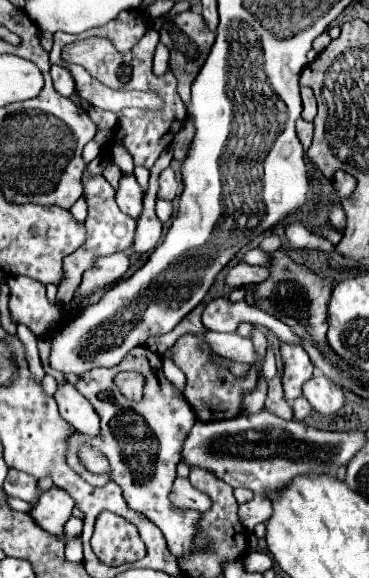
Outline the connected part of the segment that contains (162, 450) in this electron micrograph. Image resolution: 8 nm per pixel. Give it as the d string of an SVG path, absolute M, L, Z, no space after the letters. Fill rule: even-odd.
M135 348L135 350L131 350L131 352L125 356L125 360L123 360L119 366L115 366L115 368L93 368L91 372L85 372L85 374L81 376L81 382L77 384L77 390L93 404L93 408L95 408L97 414L101 416L101 428L103 428L103 432L101 432L101 436L95 436L95 438L93 438L93 436L87 436L87 434L81 434L81 432L73 434L71 440L69 440L71 446L69 446L67 462L69 462L69 466L80 476L83 476L89 484L93 486L103 486L98 485L98 478L95 478L93 472L87 472L87 468L82 466L78 456L83 444L89 444L89 446L93 446L95 450L99 450L99 452L109 460L109 466L111 466L111 472L109 472L107 476L103 476L103 478L117 482L117 484L121 486L121 490L123 490L123 496L125 496L127 504L129 504L133 510L145 514L151 522L155 522L155 524L161 528L161 532L163 532L163 536L165 536L165 540L167 540L169 552L179 560L179 558L185 558L185 556L191 556L191 554L203 550L201 546L195 544L195 538L197 538L197 534L199 534L199 530L201 530L201 528L199 528L199 520L201 520L203 512L171 506L171 502L167 500L167 494L169 494L167 484L161 482L161 460L181 460L179 452L181 452L183 440L187 438L187 432L191 432L191 428L193 428L193 424L195 424L197 418L195 418L193 408L187 406L187 404L177 396L175 388L173 388L173 386L169 384L169 380L163 376L161 364L163 364L163 362L161 362L161 356L159 356L159 354L155 354L155 352L147 350L147 348ZM129 370L139 372L139 374L143 374L143 378L145 378L143 398L137 400L137 402L135 402L135 400L127 400L127 398L115 388L115 382L113 382L115 374Z

